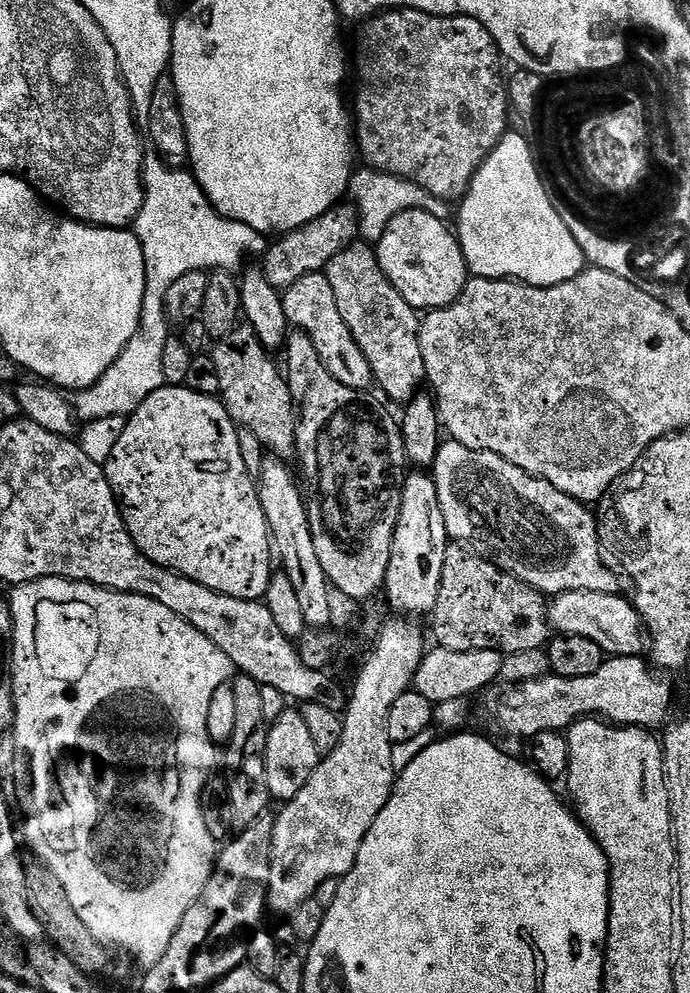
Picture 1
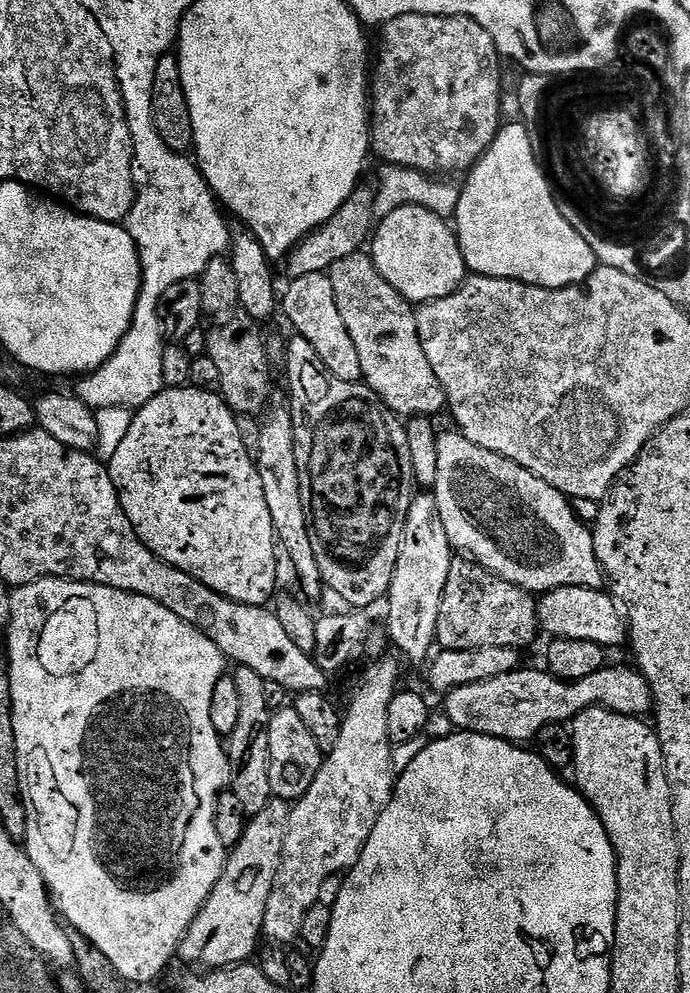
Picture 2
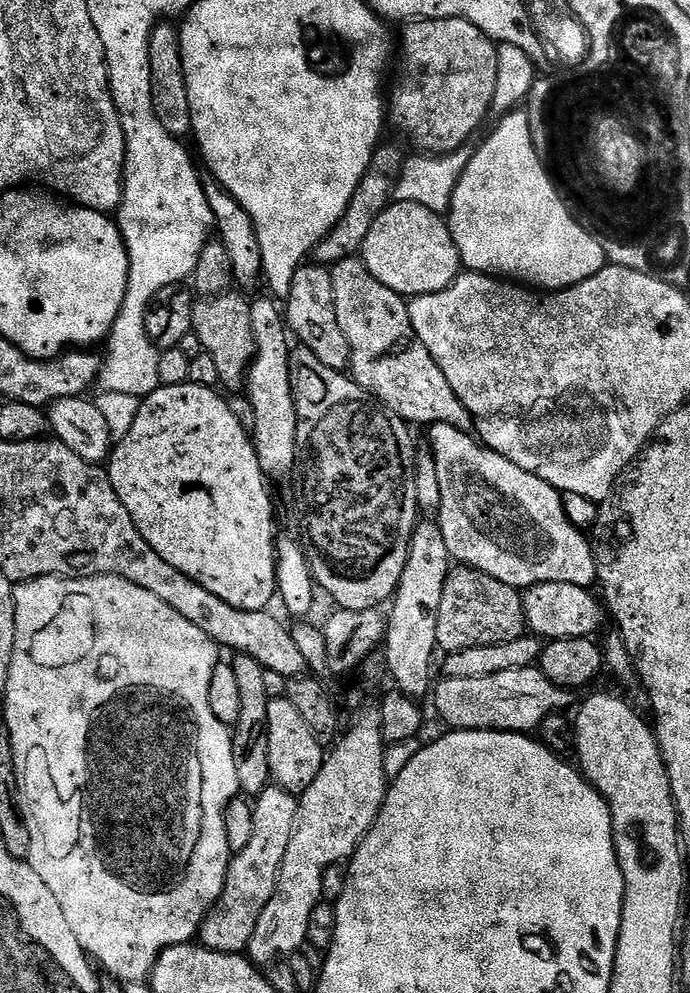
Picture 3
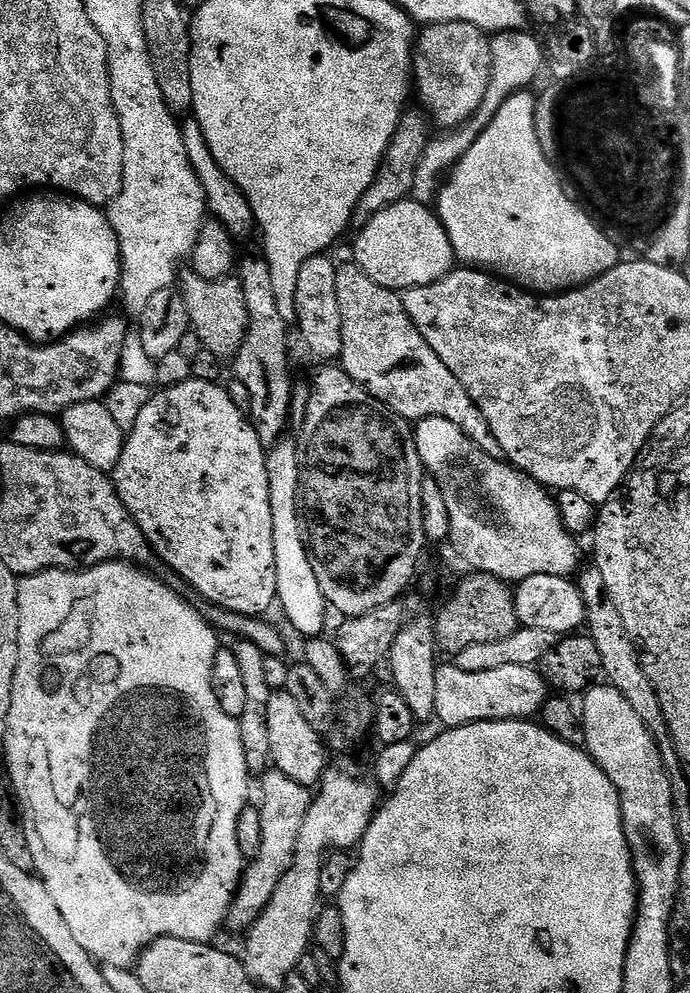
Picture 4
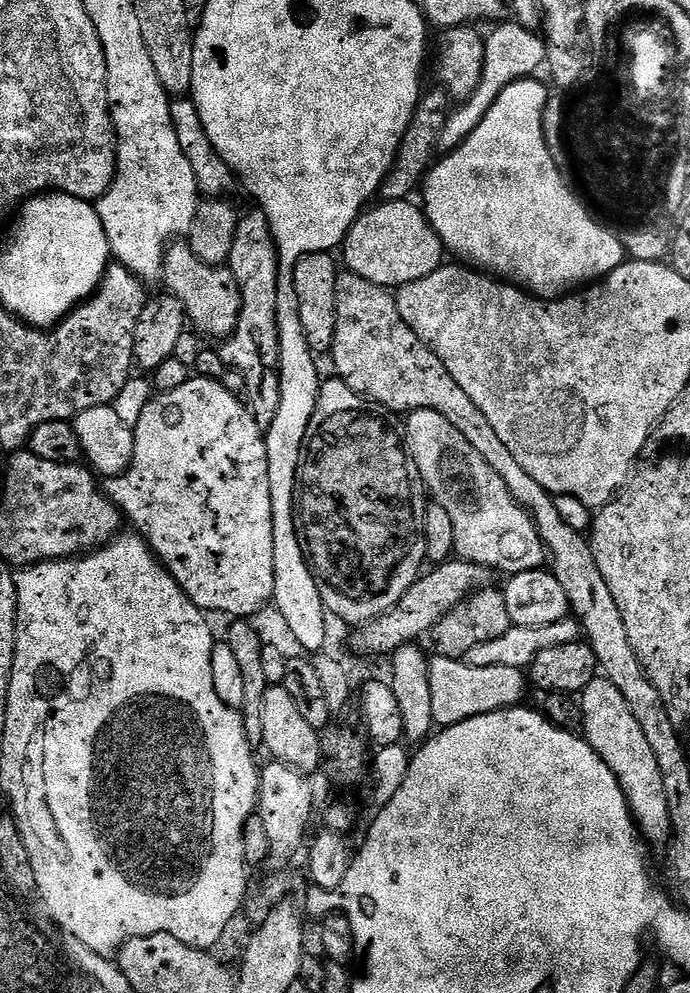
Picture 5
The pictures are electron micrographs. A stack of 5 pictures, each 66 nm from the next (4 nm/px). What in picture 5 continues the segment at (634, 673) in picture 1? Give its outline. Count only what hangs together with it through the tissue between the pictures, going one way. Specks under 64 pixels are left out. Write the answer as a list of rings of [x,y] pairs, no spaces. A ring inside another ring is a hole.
[[[439,654],[429,659],[428,673],[434,718],[441,729],[466,722],[475,716],[496,712],[500,708],[523,705],[524,691],[530,688],[525,673],[514,666],[470,666],[463,659],[451,660]]]

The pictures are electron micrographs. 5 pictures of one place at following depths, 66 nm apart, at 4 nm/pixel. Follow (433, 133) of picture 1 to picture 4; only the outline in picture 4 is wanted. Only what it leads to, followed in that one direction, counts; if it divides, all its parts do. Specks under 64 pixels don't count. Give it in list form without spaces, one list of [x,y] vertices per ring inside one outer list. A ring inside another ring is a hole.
[[[466,22],[430,24],[419,29],[412,49],[414,92],[420,95],[423,111],[435,127],[437,124],[440,130],[457,128],[478,110],[490,84],[491,45],[489,33]]]

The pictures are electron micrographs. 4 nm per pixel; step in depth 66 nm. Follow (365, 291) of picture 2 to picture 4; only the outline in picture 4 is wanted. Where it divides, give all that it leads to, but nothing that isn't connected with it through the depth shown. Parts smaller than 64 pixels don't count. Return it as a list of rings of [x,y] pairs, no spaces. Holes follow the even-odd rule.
[[[354,262],[341,263],[338,274],[338,310],[342,310],[342,354],[339,363],[358,386],[362,386],[378,402],[382,402],[403,420],[419,422],[433,416],[446,418],[470,438],[487,456],[504,456],[502,446],[494,438],[482,410],[470,398],[466,386],[434,354],[406,314],[399,291],[378,286]]]

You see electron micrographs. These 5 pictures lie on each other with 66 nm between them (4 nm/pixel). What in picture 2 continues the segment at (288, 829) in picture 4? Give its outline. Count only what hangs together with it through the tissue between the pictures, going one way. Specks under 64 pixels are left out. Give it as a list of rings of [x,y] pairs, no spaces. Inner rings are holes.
[[[274,798],[266,806],[262,806],[262,810],[258,810],[258,814],[251,816],[245,823],[242,838],[227,853],[222,878],[218,878],[214,890],[210,890],[210,898],[206,898],[202,910],[194,918],[194,922],[190,922],[190,926],[186,930],[178,953],[181,961],[189,960],[192,966],[207,966],[209,969],[227,968],[230,964],[251,961],[257,955],[262,944],[266,902],[270,898],[272,883],[276,881],[276,871],[282,858],[289,807],[289,801]]]

